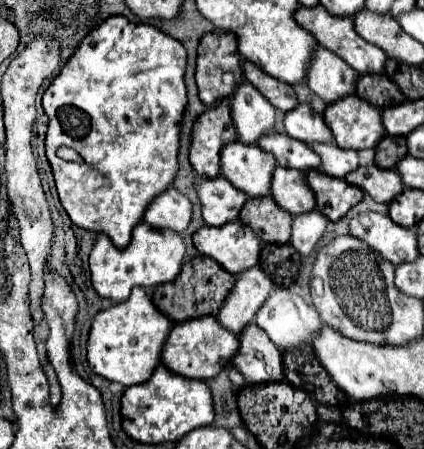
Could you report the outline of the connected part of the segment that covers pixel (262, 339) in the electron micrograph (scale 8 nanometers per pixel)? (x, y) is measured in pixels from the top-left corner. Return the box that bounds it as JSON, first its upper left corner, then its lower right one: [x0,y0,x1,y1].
[229,326,285,388]

